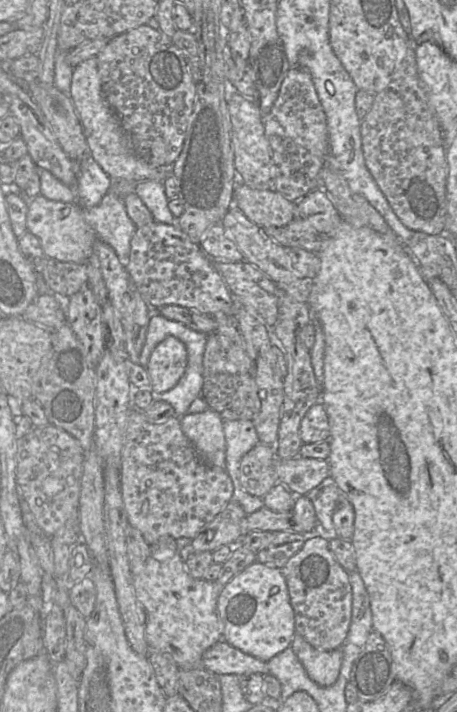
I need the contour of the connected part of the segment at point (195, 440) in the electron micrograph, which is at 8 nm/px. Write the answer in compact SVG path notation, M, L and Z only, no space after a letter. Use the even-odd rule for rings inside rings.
M207 409L205 412L184 414L180 423L200 458L209 466L225 469L226 440L220 415Z

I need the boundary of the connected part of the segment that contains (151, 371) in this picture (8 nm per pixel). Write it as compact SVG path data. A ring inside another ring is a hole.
M168 336L154 348L147 364L150 389L161 395L174 388L185 373L187 363L185 344L174 336Z

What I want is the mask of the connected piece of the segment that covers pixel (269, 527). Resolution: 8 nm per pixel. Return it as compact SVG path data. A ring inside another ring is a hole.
M265 506L248 514L240 524L242 536L252 531L302 532L302 527L294 517L293 511L275 512Z

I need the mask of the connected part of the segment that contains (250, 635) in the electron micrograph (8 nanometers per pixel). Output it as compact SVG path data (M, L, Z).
M254 562L226 584L218 597L222 636L227 643L262 661L269 661L291 645L295 614L281 569Z

